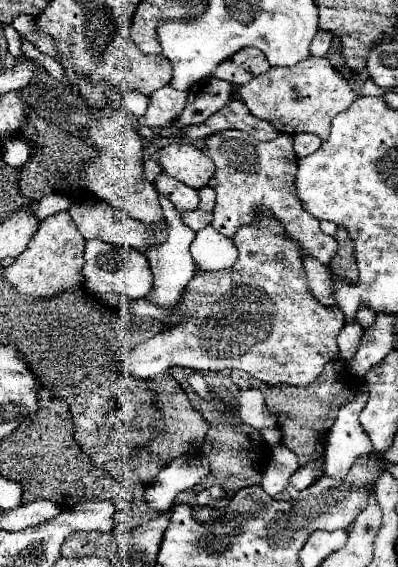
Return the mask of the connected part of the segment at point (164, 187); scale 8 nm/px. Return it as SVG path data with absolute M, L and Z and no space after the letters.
M164 173L156 179L156 189L158 189L158 193L166 195L180 213L186 213L188 209L198 207L198 201L200 201L198 191L184 185L182 181L176 181L176 179L164 175Z

